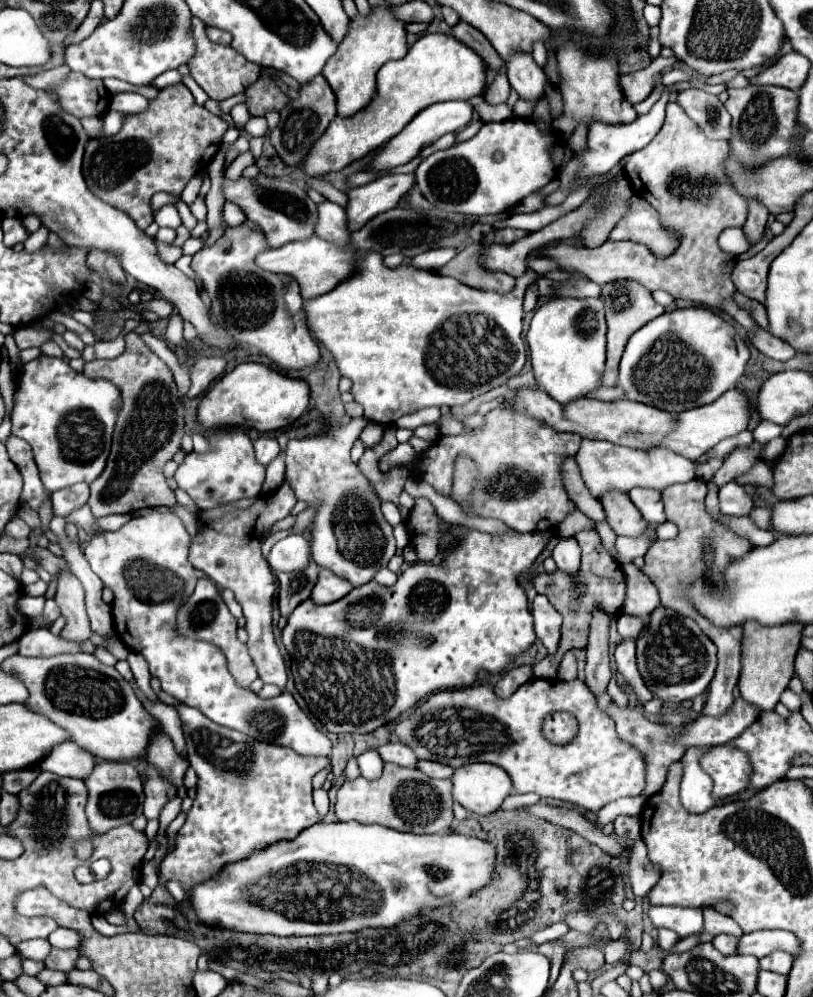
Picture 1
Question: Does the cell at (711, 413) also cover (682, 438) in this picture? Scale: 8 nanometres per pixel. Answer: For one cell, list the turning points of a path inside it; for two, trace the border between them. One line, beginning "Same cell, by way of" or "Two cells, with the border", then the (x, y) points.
Same cell, by way of (698, 429)

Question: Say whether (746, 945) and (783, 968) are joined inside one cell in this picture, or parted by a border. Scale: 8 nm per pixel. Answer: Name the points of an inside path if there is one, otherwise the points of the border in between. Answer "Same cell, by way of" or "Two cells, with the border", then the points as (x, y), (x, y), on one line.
Two cells, with the border (759, 959), (765, 958), (766, 956), (768, 956), (768, 954), (772, 954), (772, 952), (777, 952), (778, 950), (788, 952), (788, 954), (793, 955)

